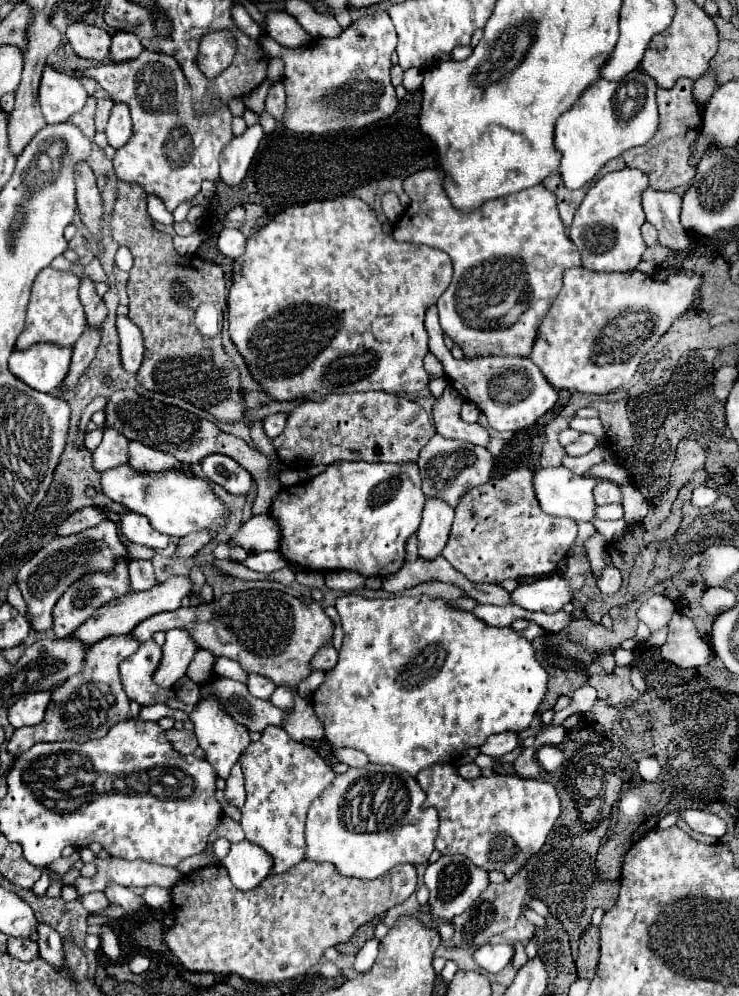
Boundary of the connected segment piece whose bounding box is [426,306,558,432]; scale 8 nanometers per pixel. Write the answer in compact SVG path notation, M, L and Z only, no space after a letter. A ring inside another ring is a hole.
M430 306L426 312L426 330L430 336L430 352L440 360L450 384L462 394L464 400L470 400L480 406L480 410L486 414L490 426L498 432L504 430L520 430L532 426L540 416L544 416L554 402L558 400L556 390L546 382L542 372L534 362L528 358L480 358L480 360L454 360L450 350L444 344L442 326L438 322L438 310L436 306ZM502 400L520 400L516 404L506 404Z

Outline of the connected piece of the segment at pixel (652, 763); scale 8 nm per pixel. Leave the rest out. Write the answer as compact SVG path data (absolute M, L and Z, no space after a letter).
M642 758L638 762L638 772L646 782L652 782L660 774L660 762L656 758Z

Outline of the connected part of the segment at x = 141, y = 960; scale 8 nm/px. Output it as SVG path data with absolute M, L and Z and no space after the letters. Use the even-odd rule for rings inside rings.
M136 954L136 956L130 960L130 970L132 970L134 974L142 974L144 970L148 970L148 966L150 966L150 960L148 960L146 956L142 956L142 954Z

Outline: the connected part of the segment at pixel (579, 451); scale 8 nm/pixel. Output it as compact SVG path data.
M580 434L580 438L565 447L565 451L570 456L580 456L590 452L597 445L597 440L590 434Z

